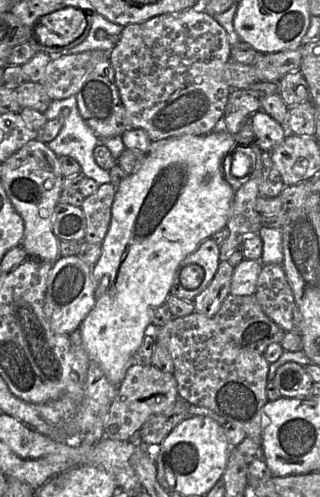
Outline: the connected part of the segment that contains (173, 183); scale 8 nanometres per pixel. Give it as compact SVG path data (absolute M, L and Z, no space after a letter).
M214 130L205 135L182 135L161 139L151 143L150 151L146 154L140 170L135 174L127 175L116 188L115 198L111 207L109 229L101 244L101 256L92 268L92 277L95 283L97 283L95 292L96 302L79 327L90 361L96 362L100 366L107 379L113 385L119 386L121 384L128 369L134 363L134 354L143 341L146 328L151 324L151 311L166 302L166 299L170 295L175 272L180 263L193 253L204 240L211 238L216 232L227 226L234 190L224 178L222 162L235 149L236 137L226 130Z

